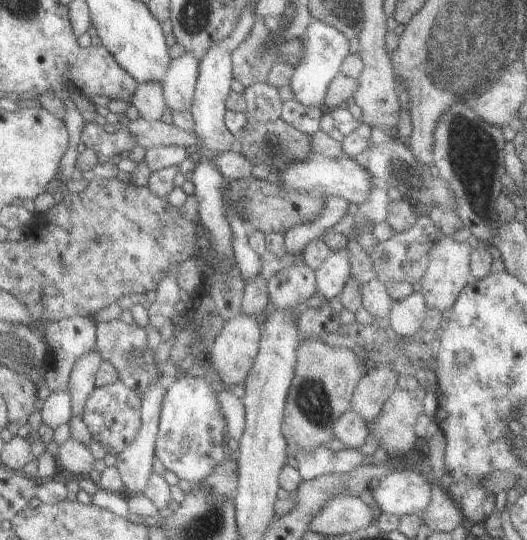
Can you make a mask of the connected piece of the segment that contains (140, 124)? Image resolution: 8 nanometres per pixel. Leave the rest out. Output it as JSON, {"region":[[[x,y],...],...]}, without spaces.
{"region":[[[138,117],[135,121],[129,121],[126,127],[128,133],[132,133],[132,137],[136,139],[136,144],[144,150],[154,145],[180,145],[186,148],[198,141],[194,133],[160,120],[145,121]]]}

